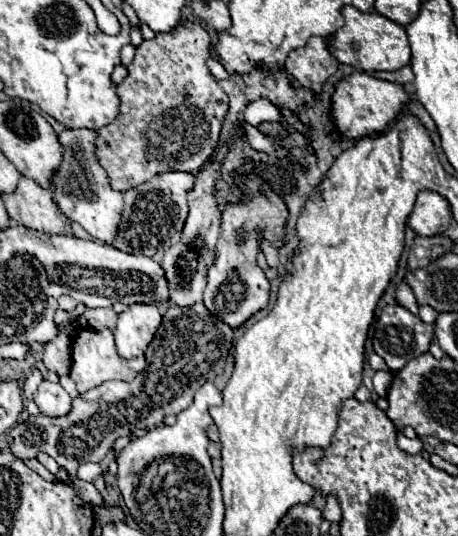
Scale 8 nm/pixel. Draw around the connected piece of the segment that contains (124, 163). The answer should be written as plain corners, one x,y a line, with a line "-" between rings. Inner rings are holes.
182,21
174,31
158,33
152,41
144,41
136,49
134,61
128,65
128,75
116,89
120,97
118,115
112,123
96,131
94,155
106,171
112,189
126,193
166,171
196,173
196,169
212,157
228,111
228,97
206,65
210,45
210,35
202,25
196,21

